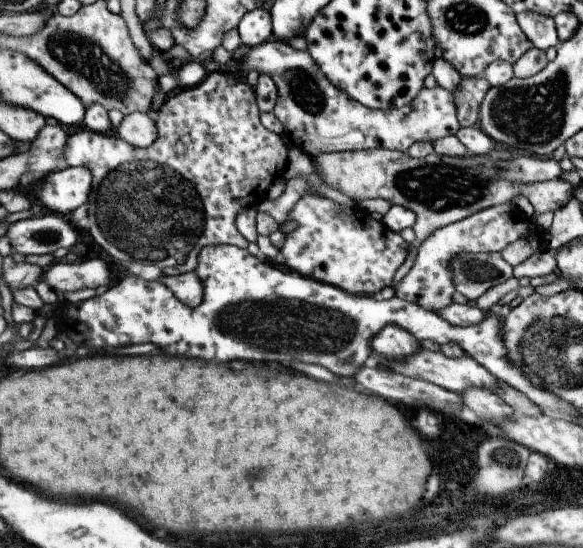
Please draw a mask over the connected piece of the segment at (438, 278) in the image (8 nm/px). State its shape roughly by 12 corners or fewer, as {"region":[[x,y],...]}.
{"region":[[512,202],[434,231],[393,287],[436,312],[452,304],[459,252],[502,252],[528,238]]}

